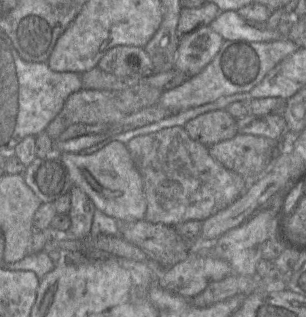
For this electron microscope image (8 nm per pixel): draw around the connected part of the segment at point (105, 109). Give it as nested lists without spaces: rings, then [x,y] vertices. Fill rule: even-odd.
[[[80,89],[69,95],[63,108],[48,124],[45,132],[54,141],[69,126],[77,123],[113,124],[126,114],[115,105],[117,92]]]

